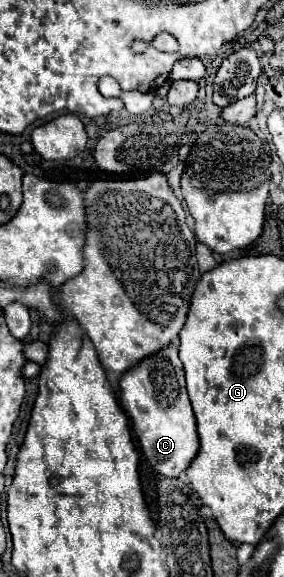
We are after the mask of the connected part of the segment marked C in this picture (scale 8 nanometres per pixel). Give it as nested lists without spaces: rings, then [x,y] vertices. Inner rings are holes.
[[[165,346],[165,350],[143,358],[137,366],[131,366],[119,380],[121,408],[131,420],[131,428],[141,444],[141,450],[155,472],[163,476],[179,476],[195,458],[199,440],[195,430],[195,416],[185,390],[185,372],[177,356],[177,346]]]

